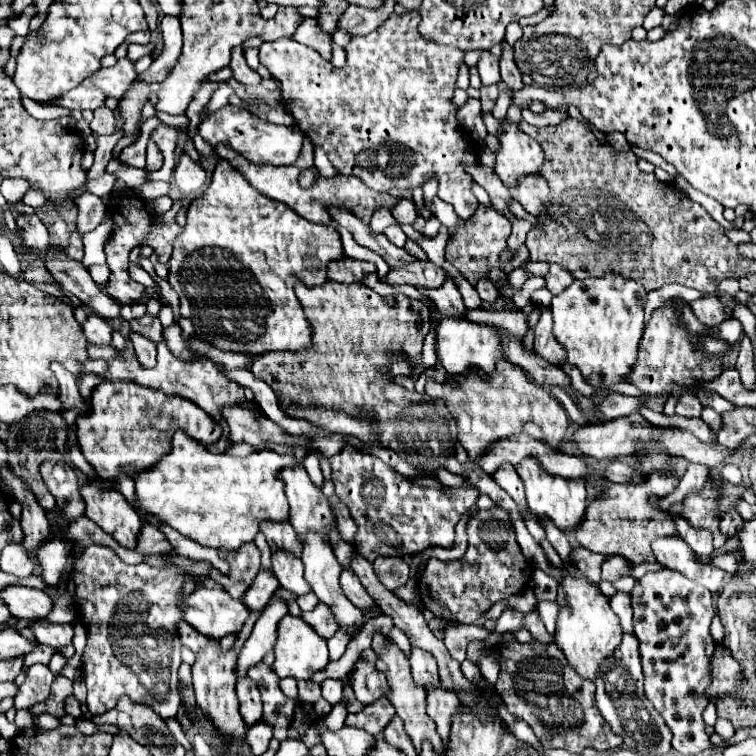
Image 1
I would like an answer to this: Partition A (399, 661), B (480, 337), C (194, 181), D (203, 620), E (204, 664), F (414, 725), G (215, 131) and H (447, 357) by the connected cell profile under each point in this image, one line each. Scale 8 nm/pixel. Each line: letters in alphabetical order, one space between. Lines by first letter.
A F
B H
C
D
E
G

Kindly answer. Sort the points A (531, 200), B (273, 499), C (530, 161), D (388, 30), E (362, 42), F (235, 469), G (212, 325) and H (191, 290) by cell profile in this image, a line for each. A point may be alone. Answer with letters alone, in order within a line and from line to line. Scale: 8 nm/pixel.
A
B F
C
D E
G H

